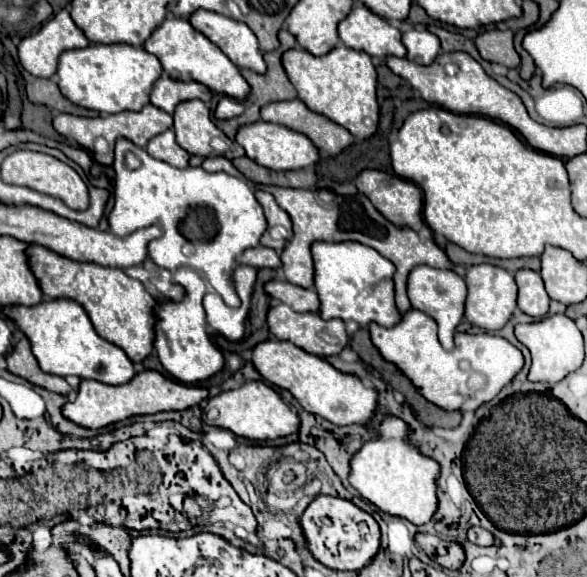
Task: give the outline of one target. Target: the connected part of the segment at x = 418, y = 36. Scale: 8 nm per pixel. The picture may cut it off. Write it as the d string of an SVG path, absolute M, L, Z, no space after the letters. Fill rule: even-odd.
M410 29L402 33L402 43L408 49L408 59L428 65L440 53L440 39L426 29Z

